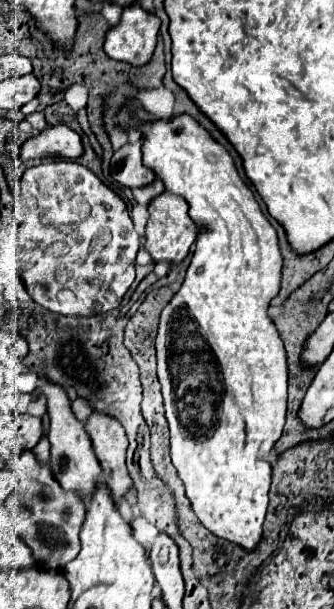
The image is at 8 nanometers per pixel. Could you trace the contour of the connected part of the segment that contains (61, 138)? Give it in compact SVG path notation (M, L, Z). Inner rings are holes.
M59 124L59 126L49 126L39 136L27 140L21 150L21 160L47 158L47 156L75 160L81 154L83 154L83 144L79 134Z

